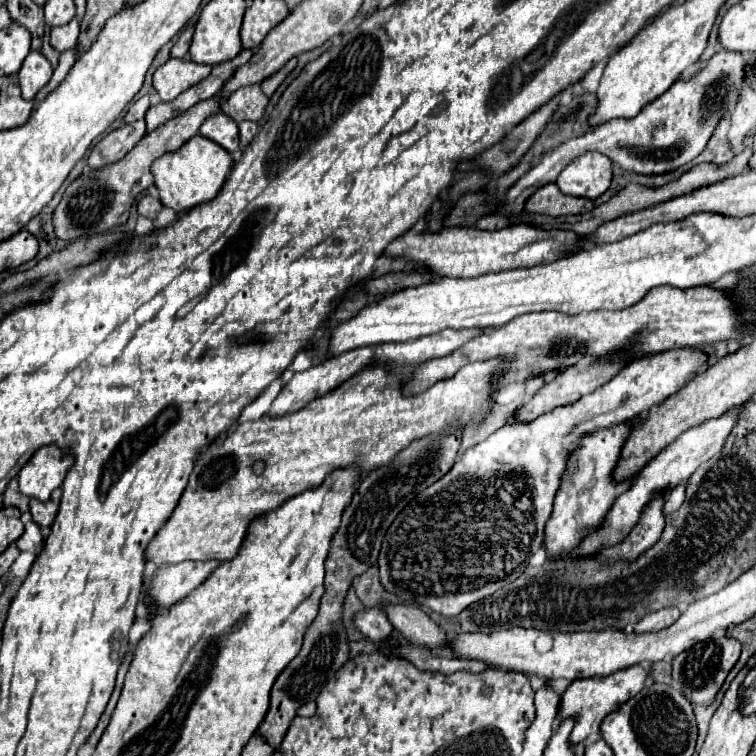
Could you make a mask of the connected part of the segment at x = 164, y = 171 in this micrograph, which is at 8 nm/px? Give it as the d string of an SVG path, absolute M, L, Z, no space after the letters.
M196 134L178 152L164 154L162 158L158 158L152 164L152 174L156 178L160 202L178 214L186 212L198 204L210 202L212 198L216 198L222 184L226 182L232 164L234 164L234 160L224 148L220 148L212 140Z

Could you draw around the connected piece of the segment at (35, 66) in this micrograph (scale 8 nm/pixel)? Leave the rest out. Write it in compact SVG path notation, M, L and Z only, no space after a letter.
M30 52L18 72L24 100L34 100L38 90L48 84L50 76L52 76L50 62L40 52Z

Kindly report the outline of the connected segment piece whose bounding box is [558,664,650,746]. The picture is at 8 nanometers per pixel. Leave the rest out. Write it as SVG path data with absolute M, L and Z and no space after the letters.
M636 664L636 666L630 666L630 668L618 670L618 672L610 674L610 676L594 676L594 678L574 680L568 686L568 690L562 694L560 708L558 708L558 720L560 722L564 718L574 720L574 728L570 732L568 742L572 746L576 746L576 744L584 742L590 734L598 734L600 732L600 722L604 720L604 716L618 710L624 702L628 702L632 696L636 696L642 690L648 676L650 676L648 670L642 670L642 666Z

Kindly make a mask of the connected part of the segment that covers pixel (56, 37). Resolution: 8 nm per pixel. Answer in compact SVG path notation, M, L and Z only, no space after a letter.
M74 18L68 26L58 26L58 28L52 28L50 30L50 44L56 52L66 52L70 50L76 40L78 40L78 32L80 32L80 26L78 26L78 20Z

